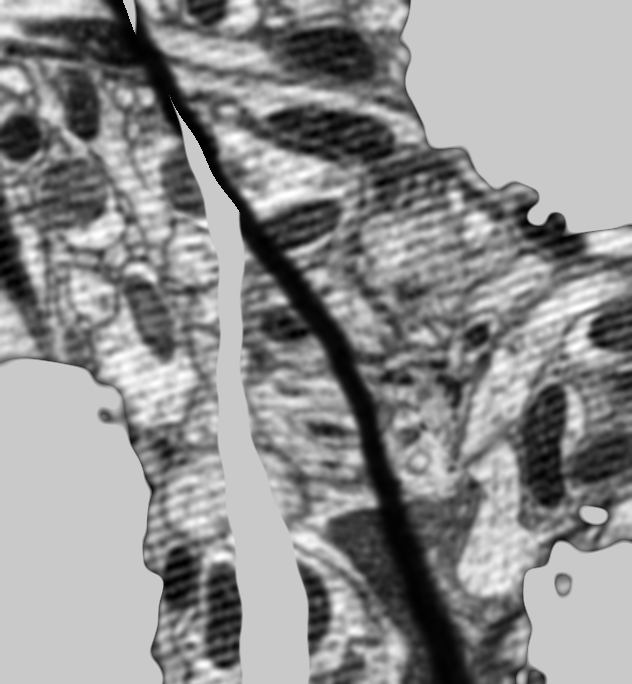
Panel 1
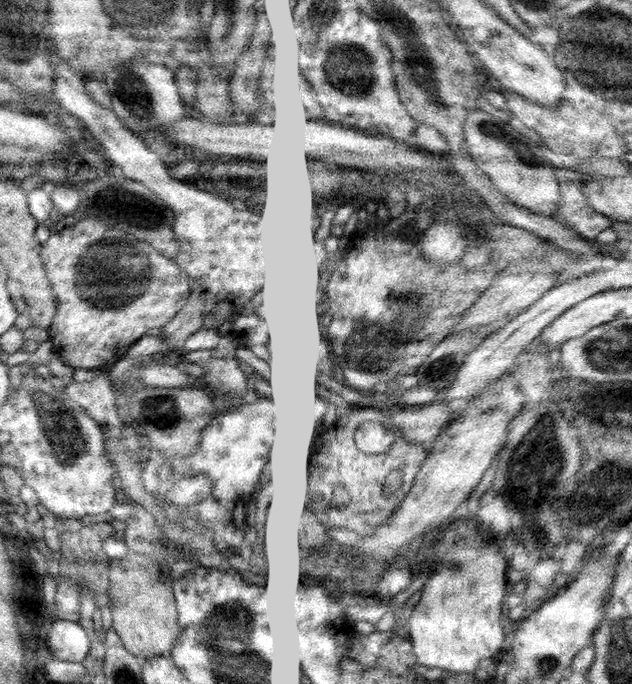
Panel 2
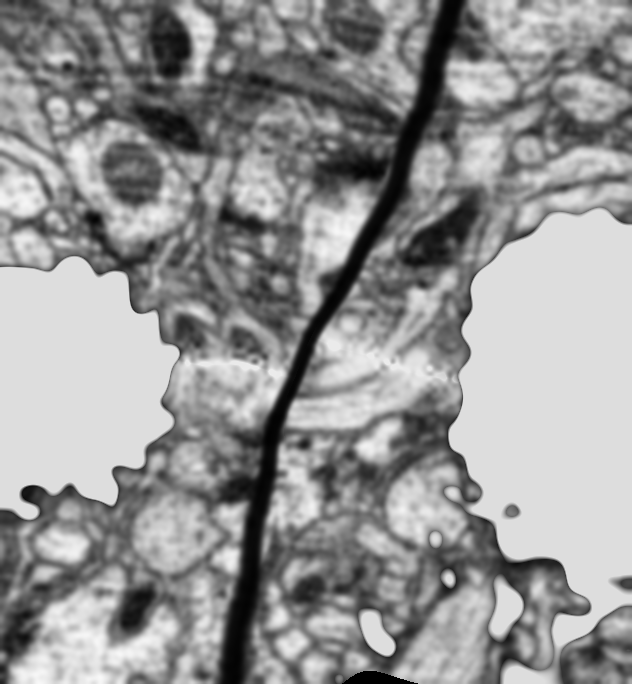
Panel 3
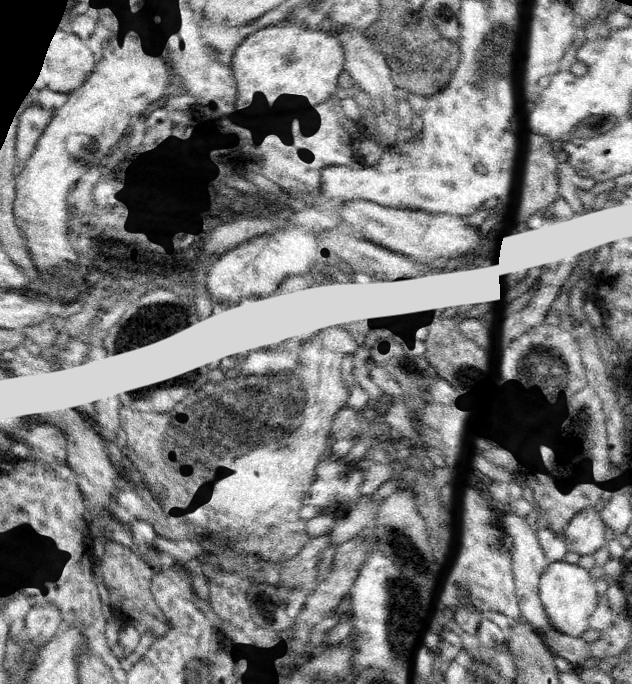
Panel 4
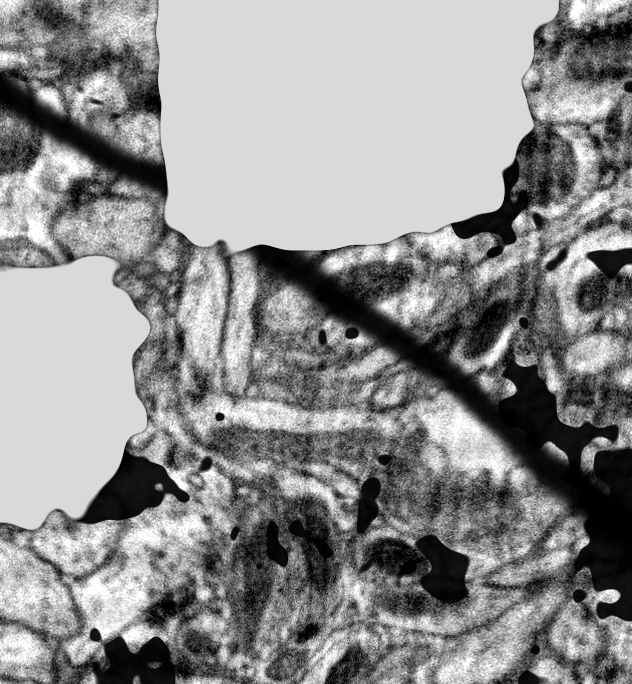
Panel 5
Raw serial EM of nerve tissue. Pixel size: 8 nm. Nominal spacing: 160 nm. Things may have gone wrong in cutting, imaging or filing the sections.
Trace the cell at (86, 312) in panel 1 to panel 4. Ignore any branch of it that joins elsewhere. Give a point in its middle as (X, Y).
(585, 533)

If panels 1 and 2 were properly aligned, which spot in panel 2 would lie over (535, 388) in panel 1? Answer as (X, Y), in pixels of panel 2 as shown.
(525, 420)

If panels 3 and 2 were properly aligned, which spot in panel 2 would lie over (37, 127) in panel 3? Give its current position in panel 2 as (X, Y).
(19, 232)

